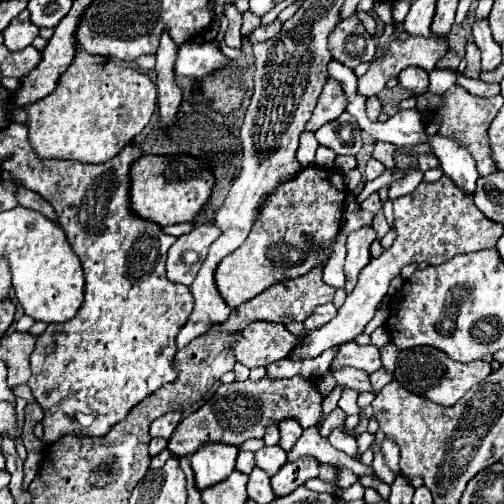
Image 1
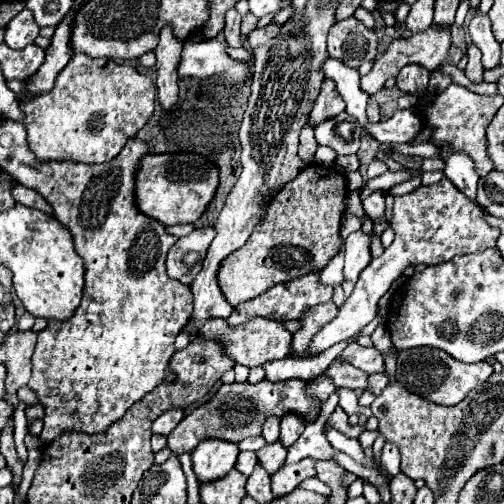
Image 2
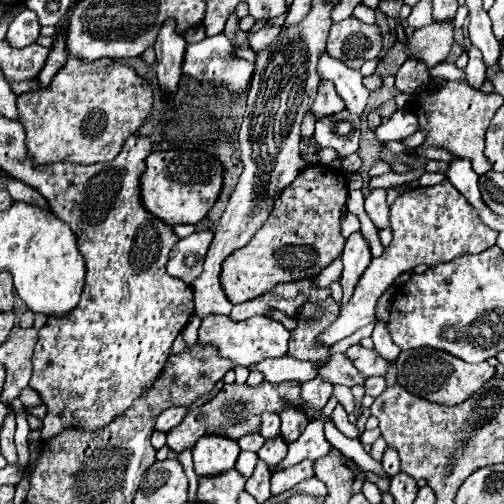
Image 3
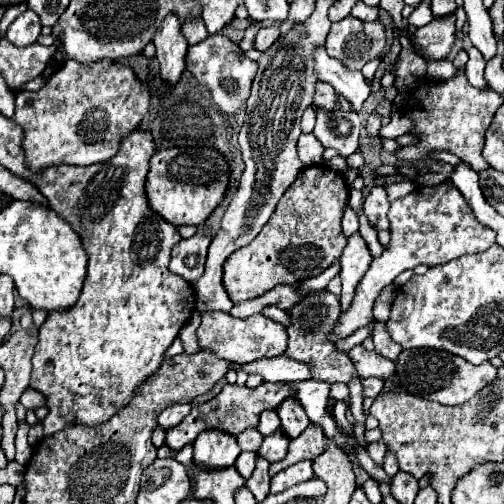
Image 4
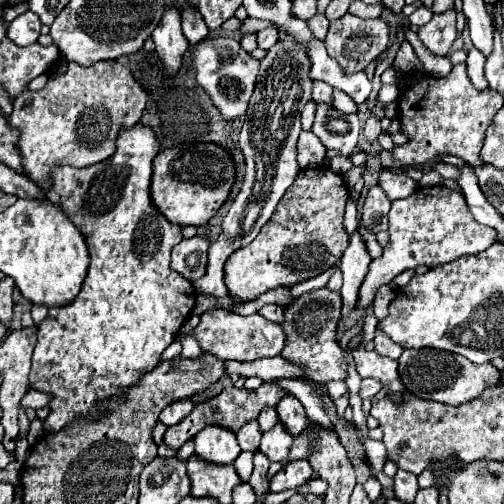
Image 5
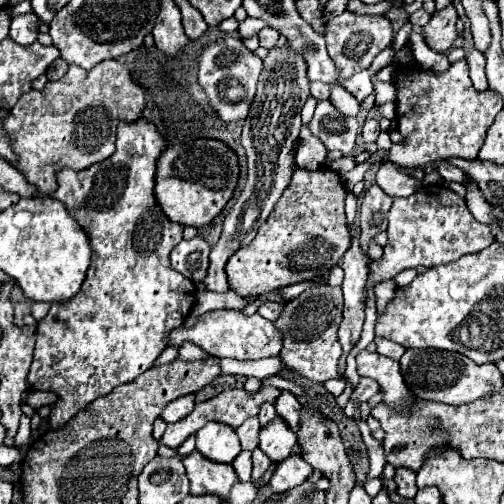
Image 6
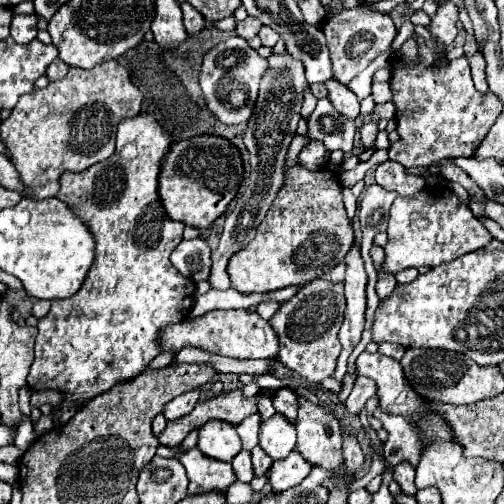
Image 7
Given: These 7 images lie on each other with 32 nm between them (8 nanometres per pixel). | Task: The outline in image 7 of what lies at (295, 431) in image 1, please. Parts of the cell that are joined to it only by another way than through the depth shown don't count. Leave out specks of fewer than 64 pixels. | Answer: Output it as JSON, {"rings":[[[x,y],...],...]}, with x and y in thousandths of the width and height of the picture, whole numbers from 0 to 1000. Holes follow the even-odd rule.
{"rings":[[[552,770],[540,786],[540,802],[548,810],[548,817],[571,825],[571,833],[587,833],[587,817],[591,817],[591,782],[575,770]]]}

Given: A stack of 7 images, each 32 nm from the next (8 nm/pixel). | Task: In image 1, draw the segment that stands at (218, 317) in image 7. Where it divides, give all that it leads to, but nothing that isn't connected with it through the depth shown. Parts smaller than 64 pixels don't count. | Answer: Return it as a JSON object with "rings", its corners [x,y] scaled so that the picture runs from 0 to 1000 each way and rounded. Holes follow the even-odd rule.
{"rings":[[[508,635],[468,663],[460,698],[476,722],[504,730],[567,710],[583,683],[587,667],[575,663],[563,643]]]}

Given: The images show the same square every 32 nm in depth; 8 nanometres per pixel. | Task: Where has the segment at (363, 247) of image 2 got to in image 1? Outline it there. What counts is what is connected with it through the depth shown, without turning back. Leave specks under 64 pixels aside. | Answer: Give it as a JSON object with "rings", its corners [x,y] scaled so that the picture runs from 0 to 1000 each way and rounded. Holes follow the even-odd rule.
{"rings":[[[714,452],[698,464],[690,464],[690,476],[687,476],[690,504],[687,504],[687,524],[683,524],[687,583],[698,579],[714,536],[734,520],[734,484],[742,480],[742,472],[746,472],[746,460],[738,452]]]}

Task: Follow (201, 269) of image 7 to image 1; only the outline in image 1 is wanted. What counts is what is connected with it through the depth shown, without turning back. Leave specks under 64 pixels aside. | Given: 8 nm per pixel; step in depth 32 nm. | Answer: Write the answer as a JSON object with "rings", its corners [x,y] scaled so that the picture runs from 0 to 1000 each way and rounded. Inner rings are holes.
{"rings":[[[401,444],[389,448],[377,464],[349,472],[341,492],[333,496],[329,516],[333,556],[377,567],[397,536],[397,524],[405,520],[405,508],[413,504],[421,476],[429,476],[433,464],[437,456],[425,444]]]}

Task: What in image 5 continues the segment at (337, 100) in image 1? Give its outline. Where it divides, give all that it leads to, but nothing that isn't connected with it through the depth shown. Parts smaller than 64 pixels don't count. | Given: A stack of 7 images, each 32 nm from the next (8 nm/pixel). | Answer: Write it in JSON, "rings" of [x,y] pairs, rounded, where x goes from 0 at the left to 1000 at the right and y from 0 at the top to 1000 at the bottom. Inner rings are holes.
{"rings":[[[623,163],[619,194],[623,194],[623,202],[651,202],[651,206],[659,206],[659,171],[643,167],[643,163]]]}

